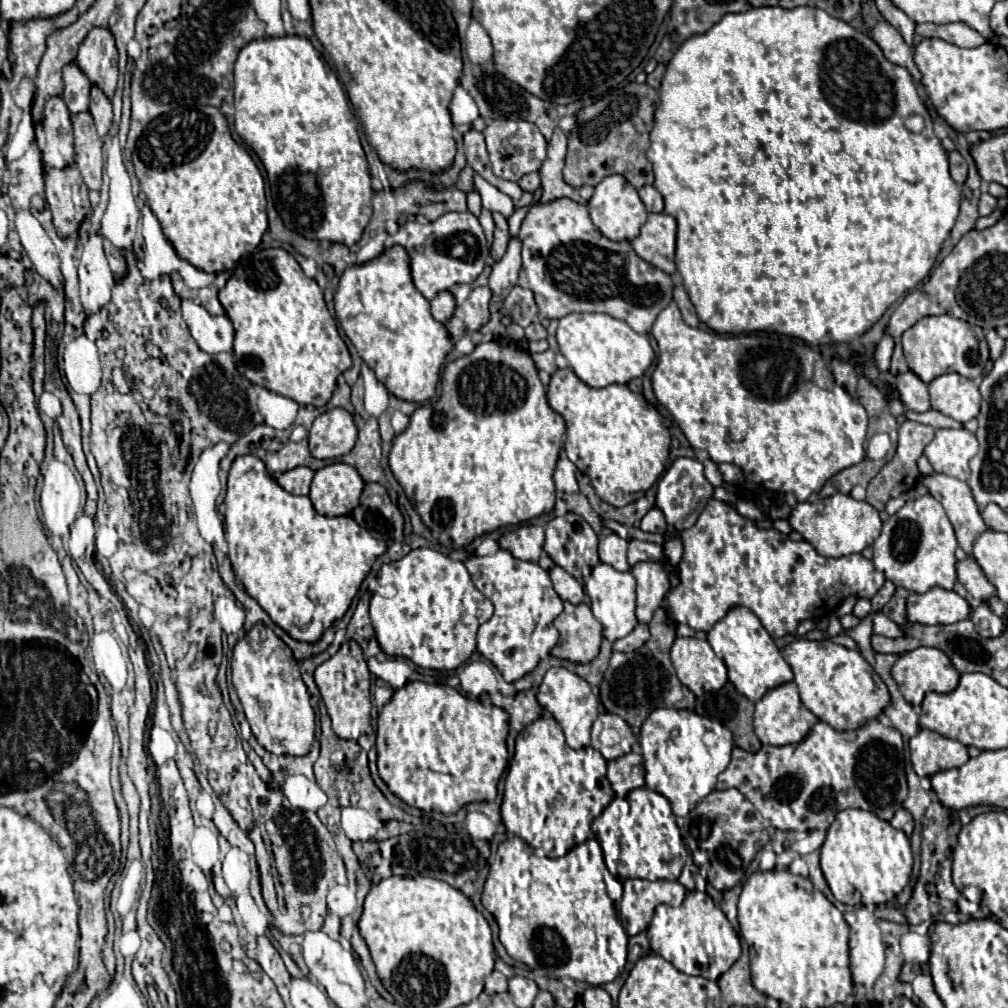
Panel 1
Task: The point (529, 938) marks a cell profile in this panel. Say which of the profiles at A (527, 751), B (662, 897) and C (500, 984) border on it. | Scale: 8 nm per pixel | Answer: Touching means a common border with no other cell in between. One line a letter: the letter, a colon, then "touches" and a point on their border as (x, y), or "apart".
A: touches (544, 849)
B: touches (618, 911)
C: apart

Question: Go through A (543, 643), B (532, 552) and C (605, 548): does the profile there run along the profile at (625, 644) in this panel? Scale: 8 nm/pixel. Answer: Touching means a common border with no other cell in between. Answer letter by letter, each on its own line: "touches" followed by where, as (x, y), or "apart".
A: apart
B: apart
C: apart

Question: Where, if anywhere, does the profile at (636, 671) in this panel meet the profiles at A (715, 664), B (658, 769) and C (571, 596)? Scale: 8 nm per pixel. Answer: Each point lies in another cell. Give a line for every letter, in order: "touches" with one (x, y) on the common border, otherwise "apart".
A: touches (671, 660)
B: touches (647, 717)
C: apart

